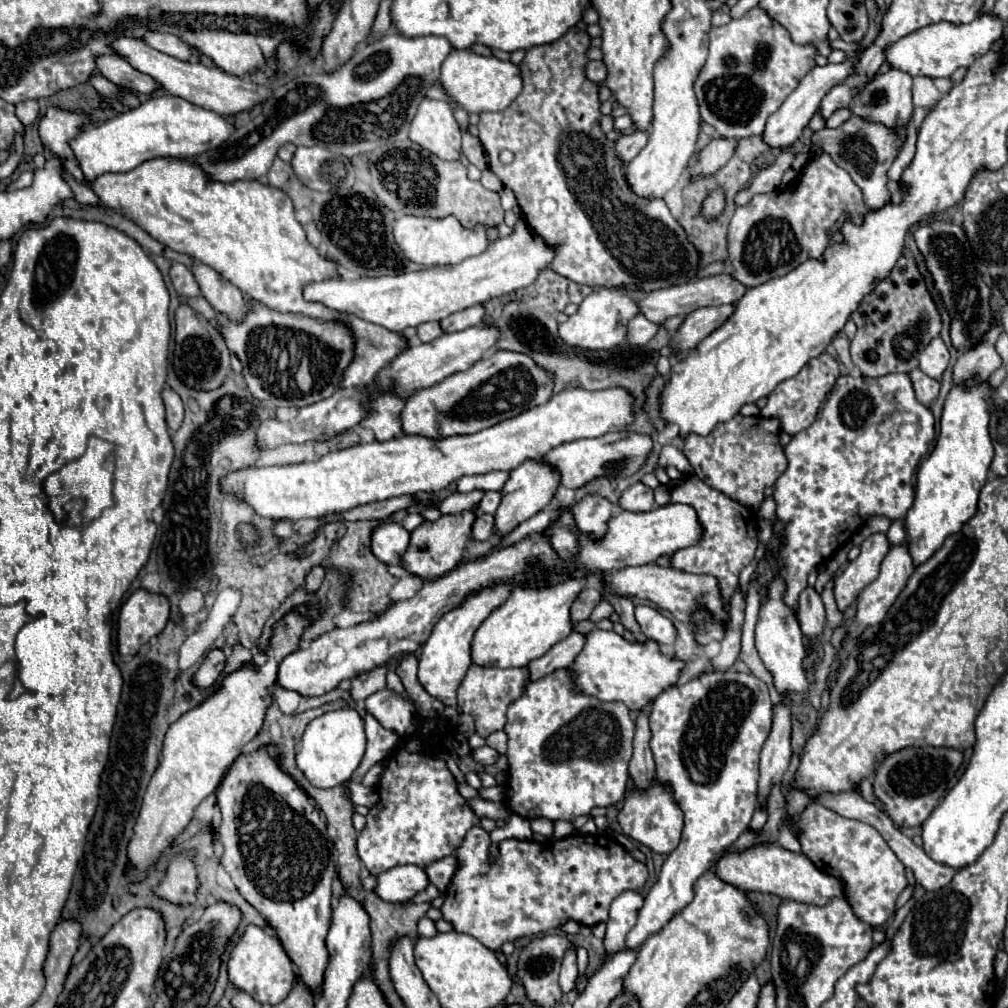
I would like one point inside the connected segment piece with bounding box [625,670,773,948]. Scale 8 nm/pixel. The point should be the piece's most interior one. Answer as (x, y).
(707, 734)

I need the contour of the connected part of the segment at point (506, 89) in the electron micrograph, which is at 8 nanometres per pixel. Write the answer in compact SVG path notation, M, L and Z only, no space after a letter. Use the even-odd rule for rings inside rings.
M453 50L443 62L439 80L453 100L457 100L467 112L475 114L505 110L523 90L523 78L517 64L495 56L481 56L473 50Z

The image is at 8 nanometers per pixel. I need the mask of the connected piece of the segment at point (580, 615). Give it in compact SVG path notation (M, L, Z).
M589 576L587 578L587 588L577 596L577 600L571 606L571 620L573 622L581 622L581 620L589 620L593 608L601 602L601 592L599 592L599 582Z

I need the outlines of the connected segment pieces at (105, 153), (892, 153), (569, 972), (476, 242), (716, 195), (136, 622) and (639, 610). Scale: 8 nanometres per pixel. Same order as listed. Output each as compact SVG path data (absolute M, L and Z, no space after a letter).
M155 96L141 104L139 108L117 114L111 120L95 124L71 140L71 148L81 164L81 170L87 180L97 178L103 172L129 172L141 162L171 156L171 158L193 158L207 150L219 148L229 140L235 130L233 122L227 116L221 116L213 110L191 104L179 96Z
M851 116L839 128L821 128L811 134L811 144L827 152L839 168L851 174L851 178L863 190L863 198L869 208L881 208L881 204L889 200L887 170L901 150L901 140L903 138L899 136L897 128L887 128L881 122L869 122L863 116Z
M567 952L563 958L563 966L561 966L561 974L559 974L559 986L563 990L563 994L571 992L575 988L577 982L577 962L575 962L575 952Z
M401 216L393 226L393 234L399 248L407 254L407 258L423 266L459 264L469 256L477 256L485 252L485 248L489 246L485 224L475 224L471 228L465 228L455 216L443 216L443 218Z
M717 186L717 188L711 190L711 194L703 200L703 204L701 204L701 216L705 216L705 220L713 220L713 218L717 218L723 210L725 210L725 190L723 190L721 186Z
M135 590L119 610L117 648L123 656L133 656L153 636L159 636L169 622L169 600L163 594Z
M635 606L635 618L641 626L641 632L647 638L657 640L659 644L673 644L677 638L677 628L669 618L651 606Z

